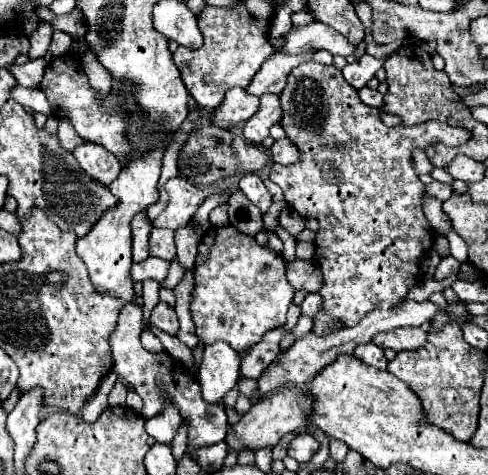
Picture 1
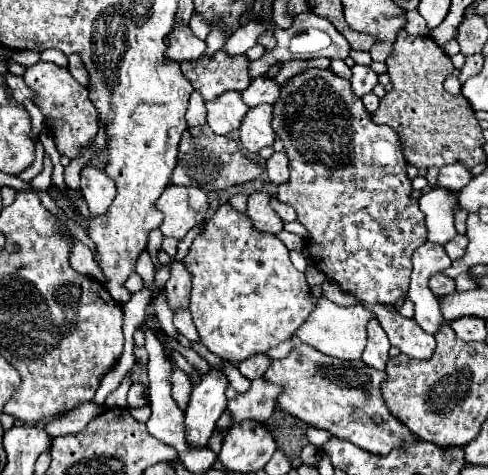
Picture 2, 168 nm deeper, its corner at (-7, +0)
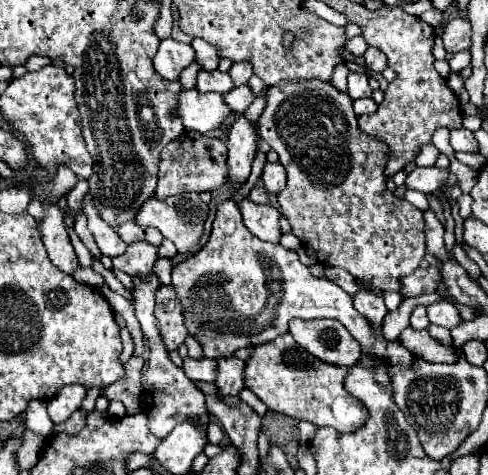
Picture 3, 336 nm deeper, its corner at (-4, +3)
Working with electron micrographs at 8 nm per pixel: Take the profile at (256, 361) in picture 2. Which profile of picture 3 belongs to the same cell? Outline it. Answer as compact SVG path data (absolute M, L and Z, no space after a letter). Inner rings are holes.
M232 356L218 360L220 374L216 378L216 386L220 388L220 394L238 394L244 388L244 368L246 362Z

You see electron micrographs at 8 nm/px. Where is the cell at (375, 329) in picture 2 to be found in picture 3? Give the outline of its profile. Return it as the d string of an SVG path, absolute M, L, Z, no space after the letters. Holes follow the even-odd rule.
M358 292L358 296L354 296L354 308L368 320L370 326L374 326L374 330L382 326L382 318L388 314L384 300L368 292Z

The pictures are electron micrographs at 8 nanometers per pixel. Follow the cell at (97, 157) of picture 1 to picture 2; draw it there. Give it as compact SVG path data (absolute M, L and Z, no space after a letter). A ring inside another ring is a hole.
M87 165L81 171L81 193L87 201L91 215L103 217L107 215L109 205L115 199L115 183L109 179L109 175L103 169Z

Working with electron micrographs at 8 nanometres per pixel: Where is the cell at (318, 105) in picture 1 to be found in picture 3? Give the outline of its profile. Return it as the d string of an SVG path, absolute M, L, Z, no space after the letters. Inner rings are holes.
M316 78L310 80L282 80L276 86L268 88L268 102L266 108L258 120L260 126L260 136L272 146L272 150L278 152L280 156L280 164L286 168L288 172L288 184L286 188L278 194L278 206L280 212L290 220L292 224L292 232L300 238L300 242L308 248L312 248L316 252L316 258L322 266L340 266L344 270L348 270L352 276L364 280L366 284L372 284L374 288L380 288L384 292L400 292L402 290L402 278L408 276L410 272L414 272L422 258L424 258L424 212L418 210L416 206L412 206L410 202L394 196L392 192L388 192L386 188L386 164L388 164L388 146L384 146L384 142L380 142L376 136L364 134L358 128L358 118L352 110L352 98L348 96L348 92L340 92L338 88L334 88L330 82L322 82Z

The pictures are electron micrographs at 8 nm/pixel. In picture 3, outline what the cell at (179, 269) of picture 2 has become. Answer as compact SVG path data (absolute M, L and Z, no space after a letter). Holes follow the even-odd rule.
M162 284L160 290L156 292L156 318L166 348L176 350L184 342L188 330L184 326L184 312L180 298L172 284Z

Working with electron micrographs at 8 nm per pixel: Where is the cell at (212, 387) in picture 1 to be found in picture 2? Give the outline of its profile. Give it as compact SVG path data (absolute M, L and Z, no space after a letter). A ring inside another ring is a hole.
M211 369L193 389L185 411L185 437L189 449L203 449L215 431L215 423L225 411L227 377L219 369Z

